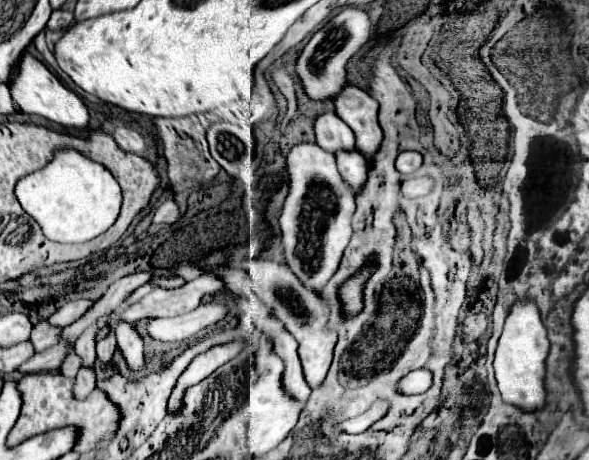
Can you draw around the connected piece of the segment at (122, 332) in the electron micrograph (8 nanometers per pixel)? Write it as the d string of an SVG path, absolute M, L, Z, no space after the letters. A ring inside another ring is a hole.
M122 321L116 327L116 341L118 341L118 347L120 347L122 355L126 357L130 369L132 371L142 369L144 367L144 349L142 349L142 339L136 331L136 325Z

